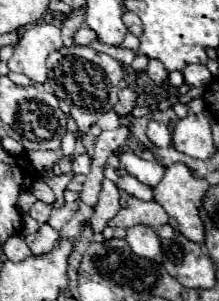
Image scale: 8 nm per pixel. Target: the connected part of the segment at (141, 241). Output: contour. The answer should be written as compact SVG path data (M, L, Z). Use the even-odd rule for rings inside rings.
M132 226L126 230L126 242L138 258L152 260L160 252L160 238L150 226Z

